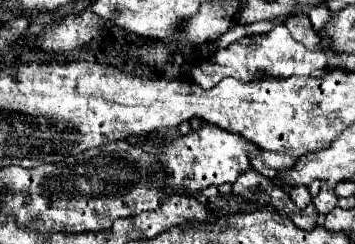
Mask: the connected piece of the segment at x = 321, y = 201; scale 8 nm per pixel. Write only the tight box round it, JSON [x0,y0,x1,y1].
[313,186,339,216]

